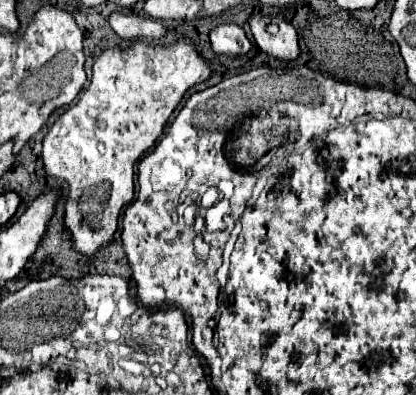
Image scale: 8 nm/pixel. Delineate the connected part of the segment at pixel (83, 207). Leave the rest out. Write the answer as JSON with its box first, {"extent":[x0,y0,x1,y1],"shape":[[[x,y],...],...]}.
{"extent":[43,37,215,257],"shape":[[[183,37],[171,45],[145,45],[133,41],[127,47],[109,47],[93,63],[91,85],[83,95],[69,105],[43,137],[43,169],[47,177],[57,177],[67,187],[65,199],[65,229],[71,233],[73,249],[85,257],[95,257],[99,249],[113,241],[117,231],[119,211],[133,201],[133,167],[135,161],[155,145],[161,137],[167,119],[181,103],[187,89],[207,81],[215,69],[199,55],[193,39]]]}

